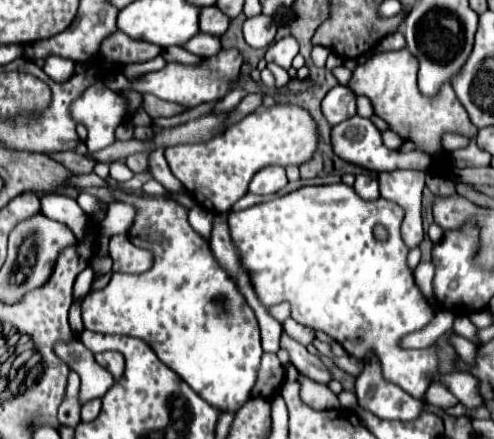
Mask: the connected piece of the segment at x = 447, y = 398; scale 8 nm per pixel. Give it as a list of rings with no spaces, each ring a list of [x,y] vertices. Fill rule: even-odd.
[[[442,381],[432,383],[432,385],[428,387],[424,399],[426,399],[426,403],[430,403],[430,405],[434,405],[434,407],[440,407],[440,409],[442,409],[442,407],[454,407],[454,405],[458,403],[458,399],[450,393],[450,389],[448,389]]]

